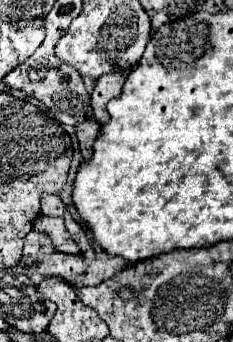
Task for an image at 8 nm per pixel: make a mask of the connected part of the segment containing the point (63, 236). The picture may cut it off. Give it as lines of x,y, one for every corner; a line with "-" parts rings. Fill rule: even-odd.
41,215
35,221
35,229
39,229
41,233
47,233
59,251
65,251
65,253
71,253
71,255
81,251
79,245
71,239
69,231
65,229
63,217
45,217
45,215

